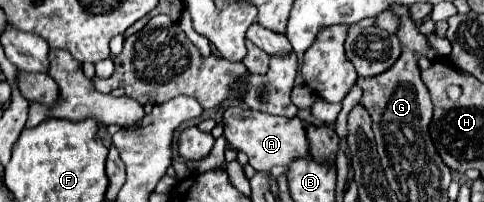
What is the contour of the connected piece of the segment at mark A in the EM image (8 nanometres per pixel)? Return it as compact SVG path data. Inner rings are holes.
M229 106L223 112L225 138L231 148L241 150L249 156L249 164L255 170L271 170L271 166L287 166L295 156L307 156L307 138L303 136L303 122L299 118L271 116L251 108Z

